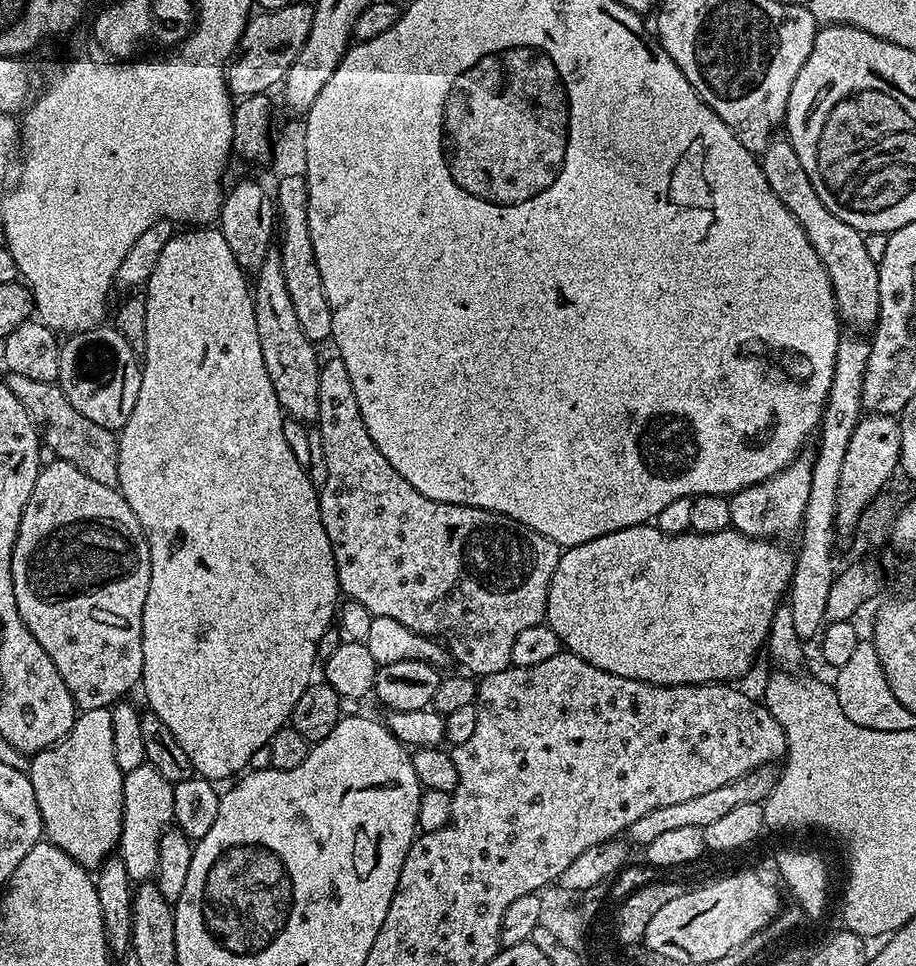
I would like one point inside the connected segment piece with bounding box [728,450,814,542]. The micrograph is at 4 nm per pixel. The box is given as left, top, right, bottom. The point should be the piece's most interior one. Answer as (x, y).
(772, 508)

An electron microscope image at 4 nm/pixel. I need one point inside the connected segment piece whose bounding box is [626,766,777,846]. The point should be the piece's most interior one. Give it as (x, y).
(753, 788)

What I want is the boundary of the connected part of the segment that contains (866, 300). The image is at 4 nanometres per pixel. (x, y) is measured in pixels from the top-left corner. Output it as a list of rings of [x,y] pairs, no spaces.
[[[773,138],[759,161],[766,174],[766,182],[770,182],[770,190],[774,190],[778,202],[782,202],[782,206],[798,218],[806,238],[810,238],[810,246],[814,246],[822,266],[826,266],[836,299],[837,317],[847,327],[849,324],[852,330],[875,329],[880,314],[878,266],[866,251],[864,233],[842,222],[842,218],[830,214],[830,210],[822,206],[822,198],[818,198],[806,170],[802,170],[802,162],[798,162],[798,154],[794,154],[794,146],[787,138]]]

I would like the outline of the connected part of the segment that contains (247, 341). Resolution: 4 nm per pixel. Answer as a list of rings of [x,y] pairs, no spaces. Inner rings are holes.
[[[219,227],[184,231],[188,232],[181,231],[166,242],[146,285],[148,296],[143,297],[146,306],[146,350],[142,353],[138,402],[134,402],[134,410],[126,426],[118,432],[120,449],[116,484],[130,510],[134,510],[150,546],[152,577],[142,614],[142,689],[148,699],[147,707],[158,714],[166,726],[170,726],[174,738],[178,738],[178,746],[182,746],[190,758],[193,773],[208,781],[219,782],[227,776],[243,773],[248,768],[250,757],[262,750],[262,746],[266,746],[274,734],[291,721],[298,698],[302,698],[308,685],[313,683],[312,667],[318,664],[316,647],[319,639],[328,628],[333,627],[338,612],[338,585],[330,538],[320,517],[318,490],[312,484],[312,477],[308,475],[301,457],[299,460],[295,450],[288,445],[288,436],[284,433],[286,413],[274,394],[274,386],[270,386],[266,362],[262,362],[250,284],[244,281],[246,273],[238,266],[230,246],[226,246],[226,238]]]

